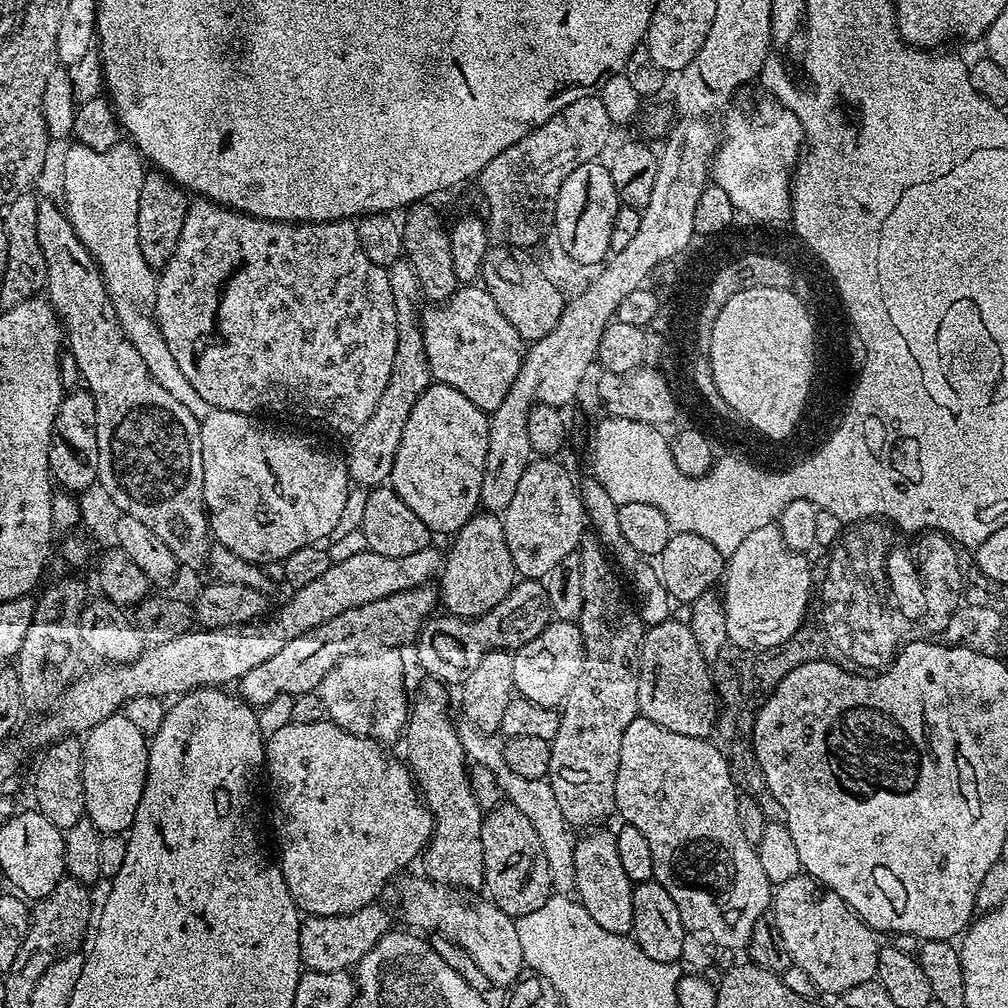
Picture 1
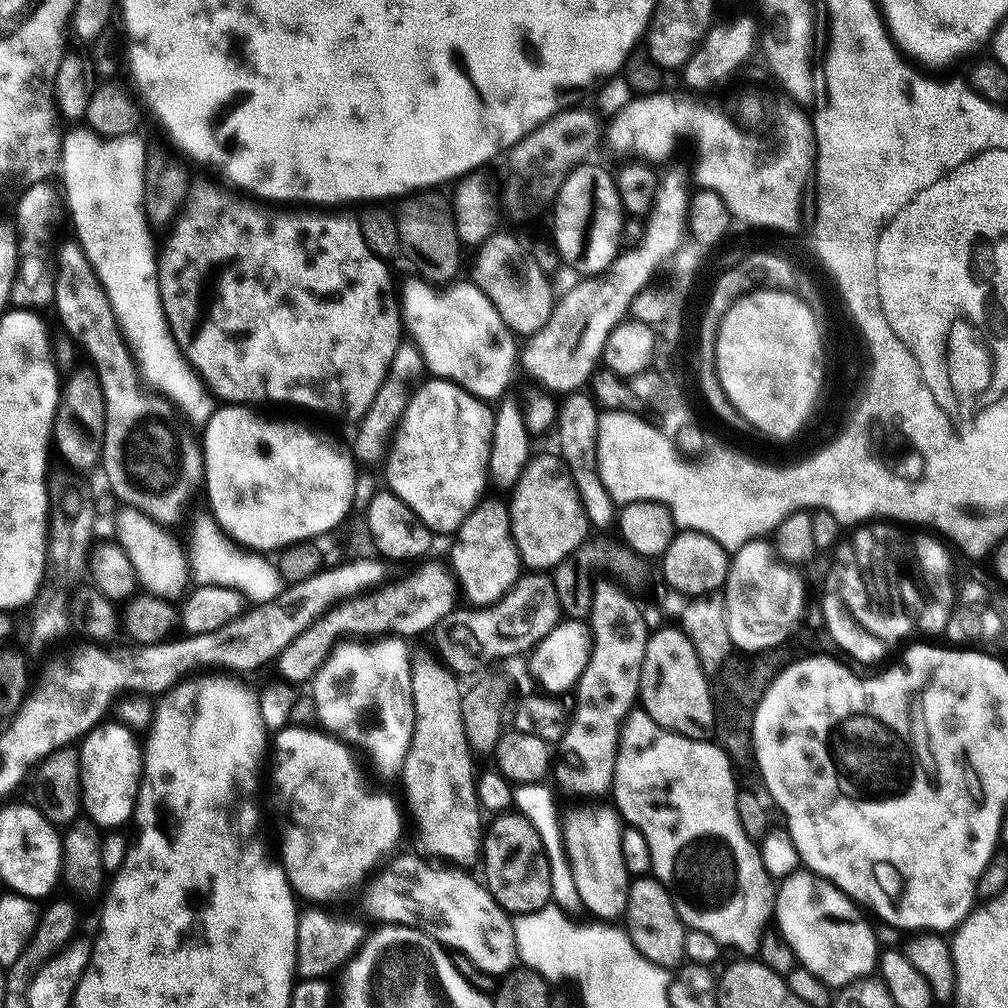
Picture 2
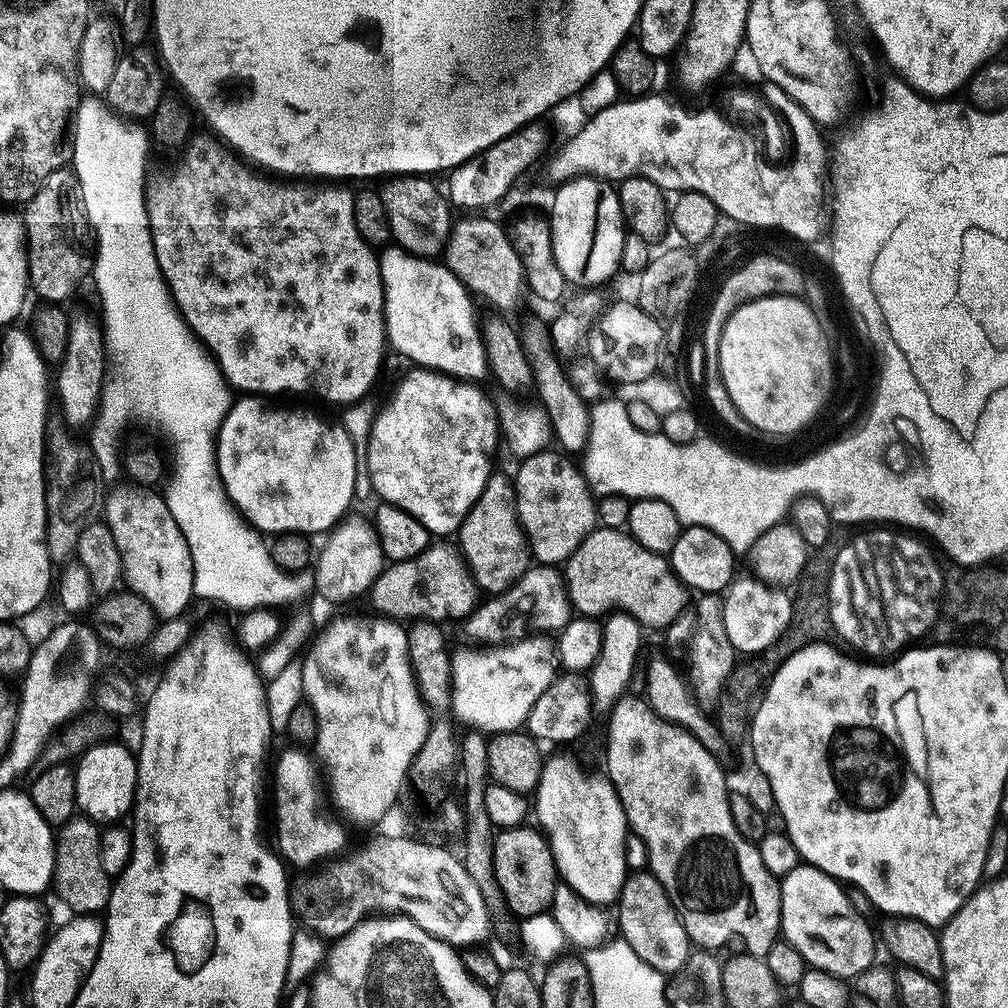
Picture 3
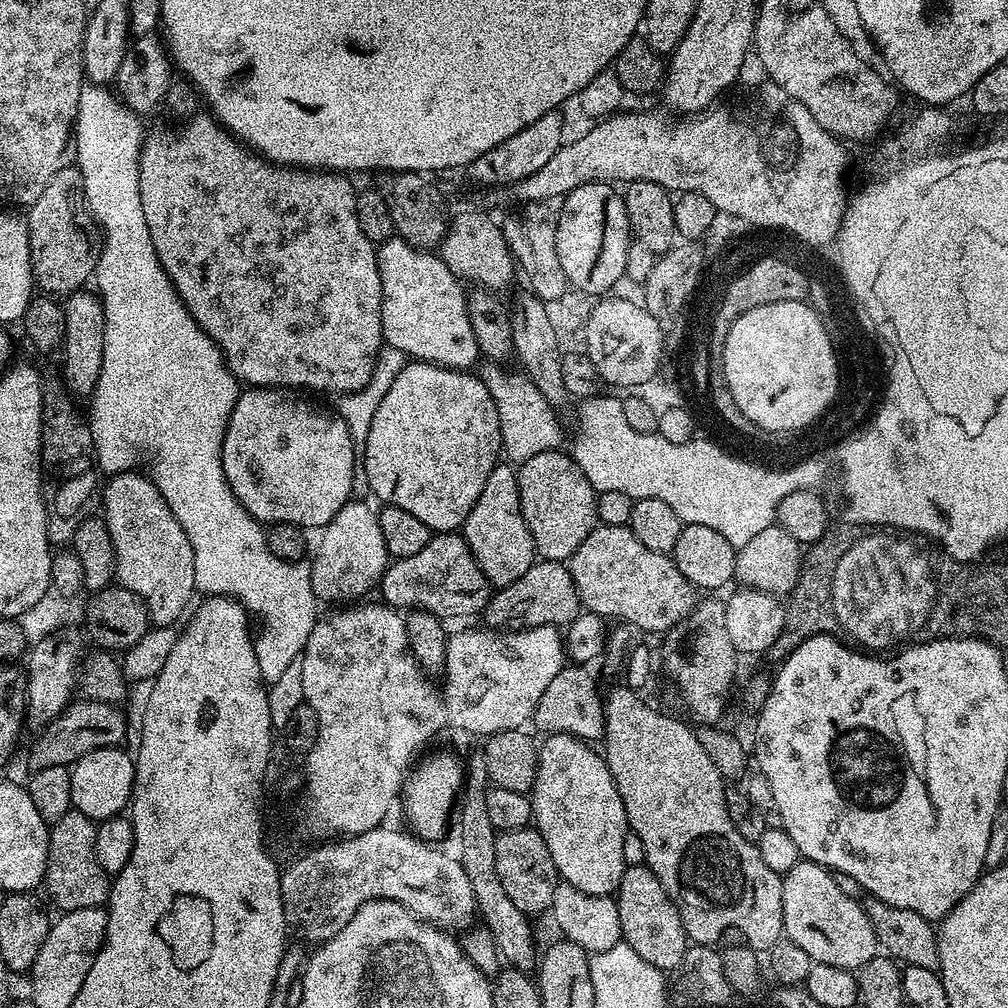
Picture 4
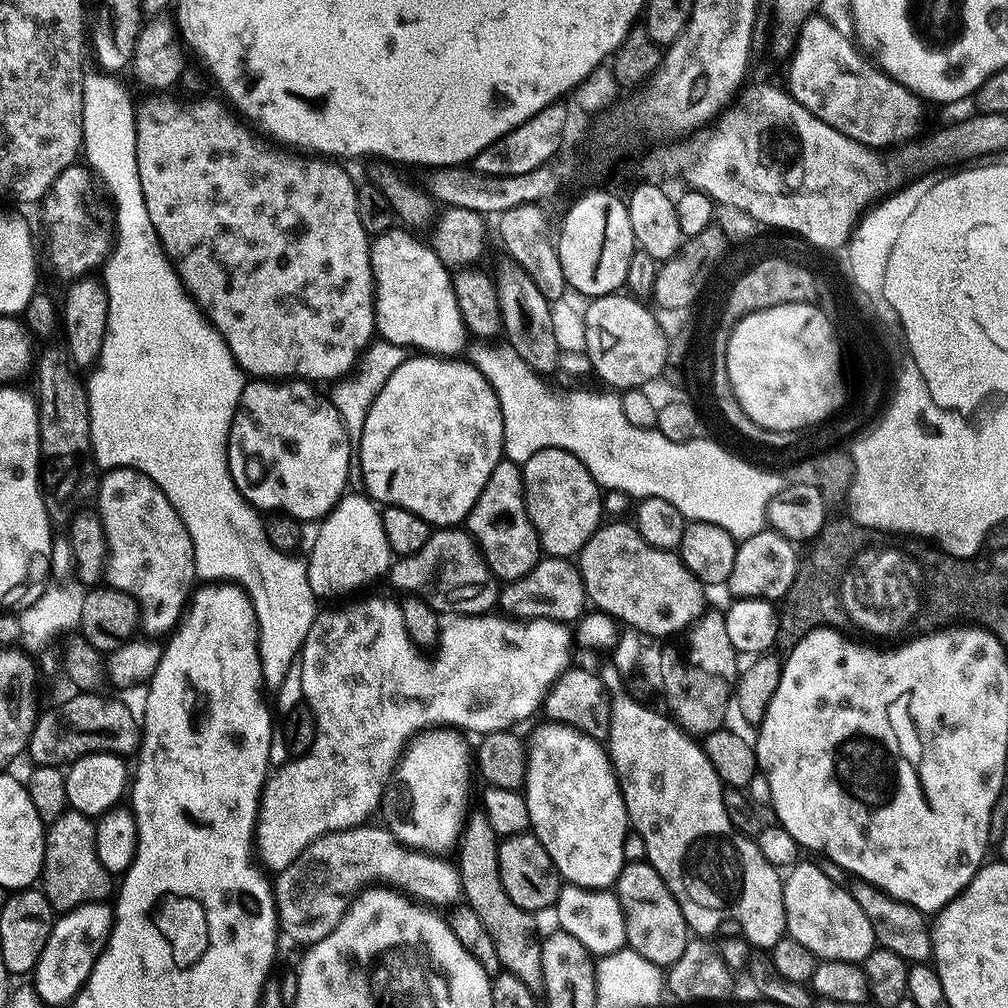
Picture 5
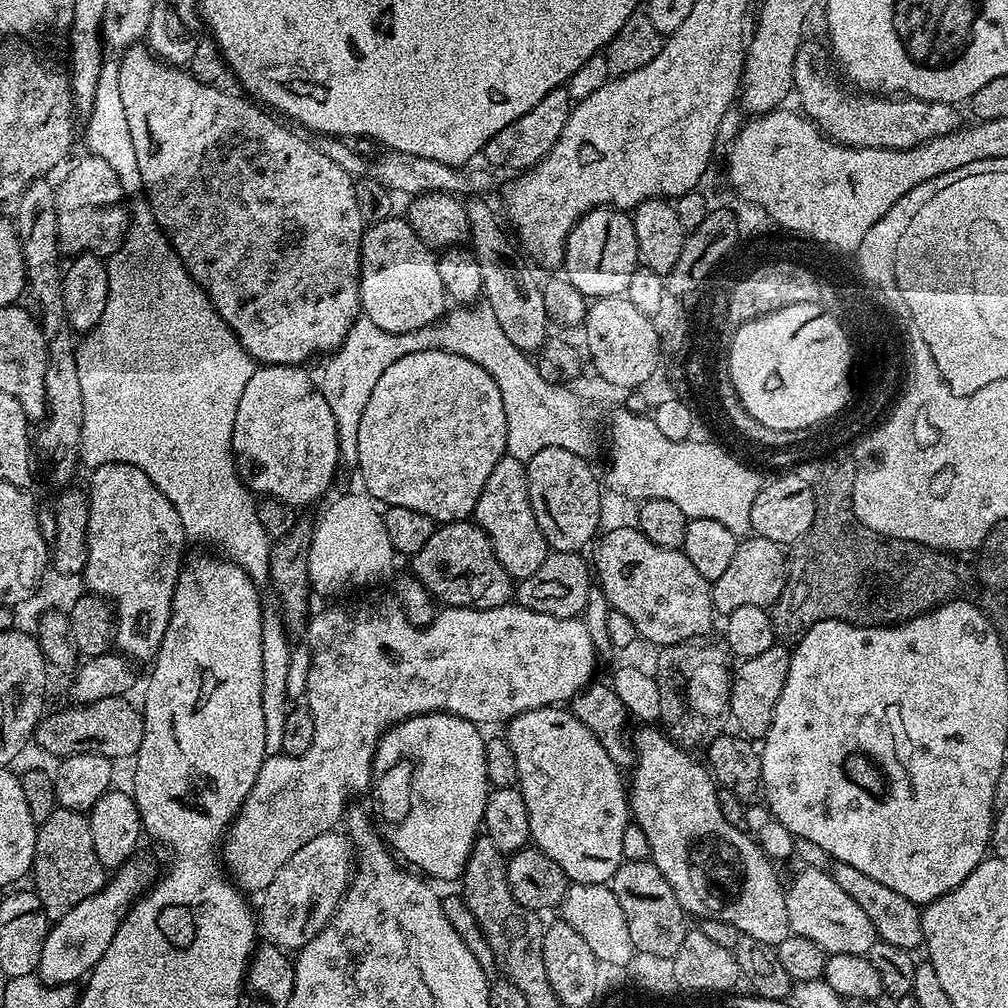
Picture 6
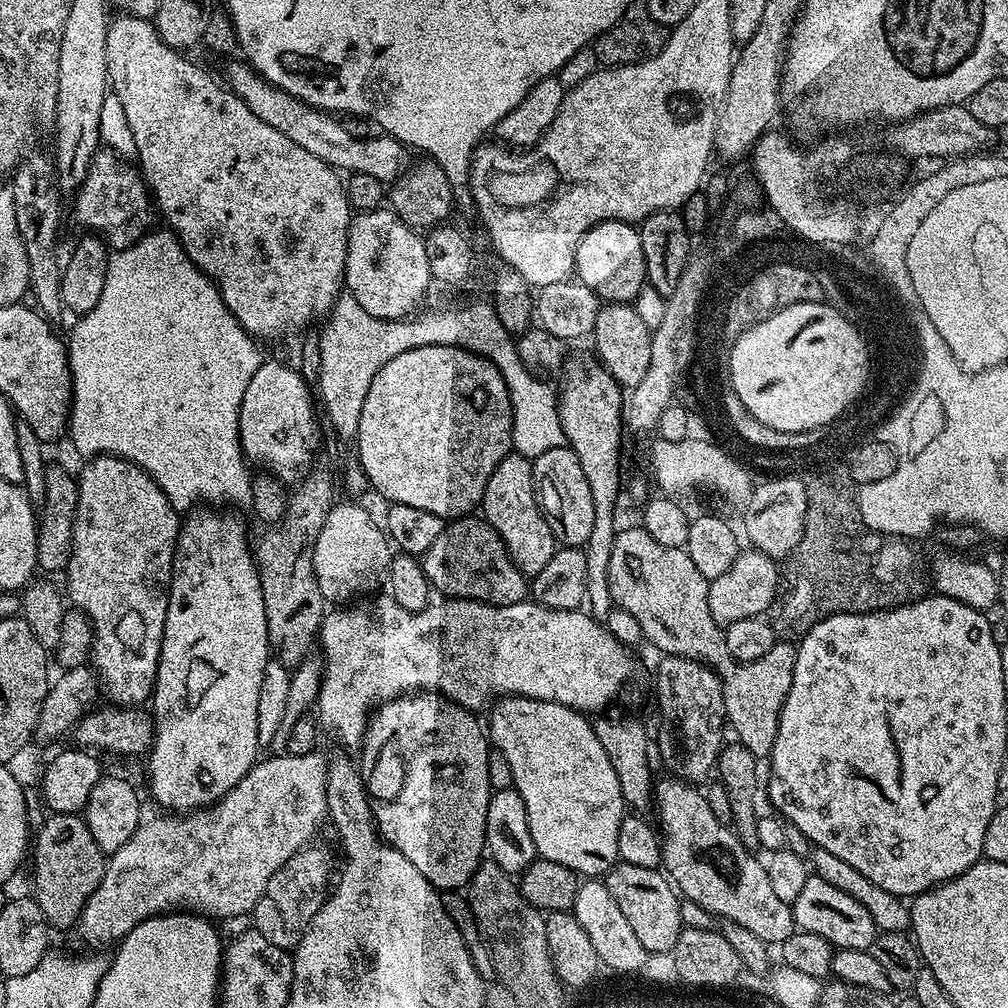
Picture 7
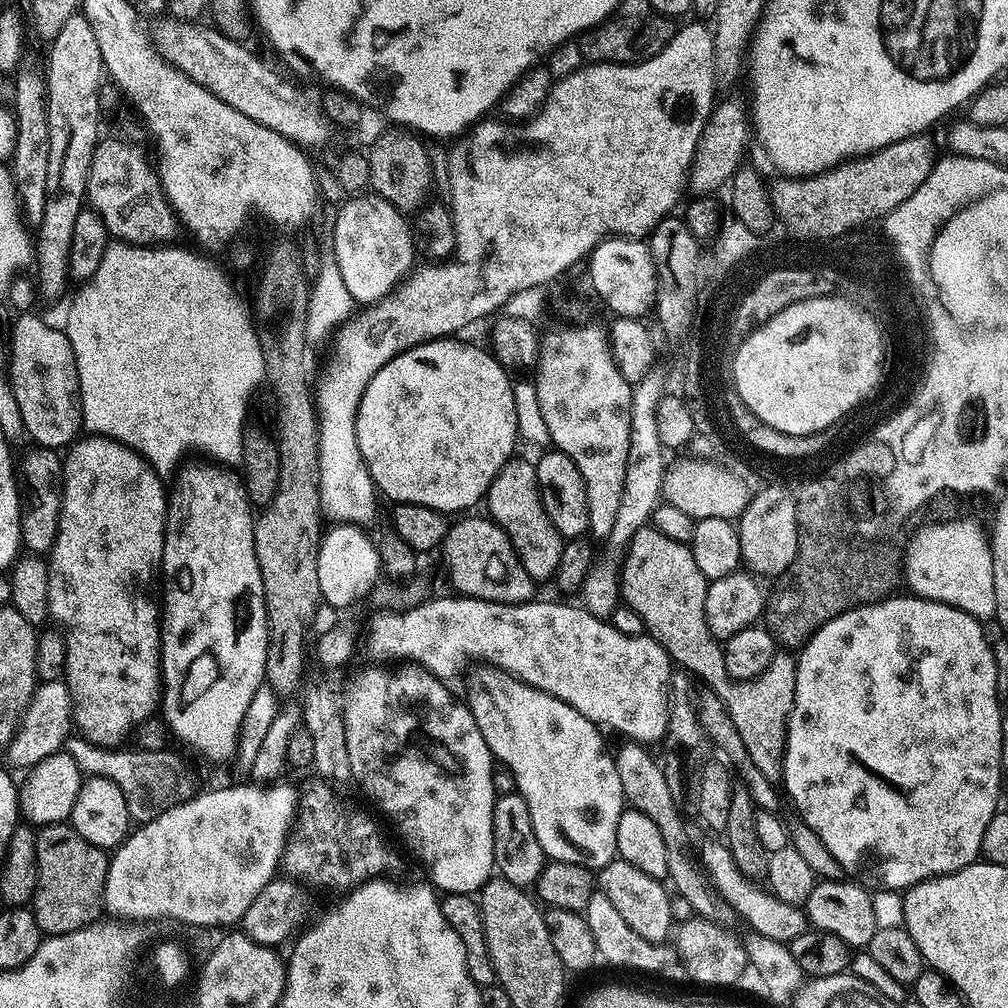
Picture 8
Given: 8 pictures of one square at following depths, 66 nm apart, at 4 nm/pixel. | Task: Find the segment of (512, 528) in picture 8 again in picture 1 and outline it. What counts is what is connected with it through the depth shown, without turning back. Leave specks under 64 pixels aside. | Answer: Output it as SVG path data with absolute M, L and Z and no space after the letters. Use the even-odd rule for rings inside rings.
M487 510L477 511L451 537L452 549L446 552L442 564L444 576L444 592L442 588L442 604L454 616L475 618L486 614L516 583L518 573L510 558L510 546L506 546L504 521L499 515Z

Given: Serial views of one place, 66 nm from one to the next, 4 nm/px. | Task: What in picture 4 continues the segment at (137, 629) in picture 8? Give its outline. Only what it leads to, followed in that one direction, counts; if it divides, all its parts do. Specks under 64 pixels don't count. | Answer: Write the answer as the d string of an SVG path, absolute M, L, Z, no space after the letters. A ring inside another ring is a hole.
M129 470L111 477L108 485L103 485L104 513L102 519L108 528L112 539L112 545L116 551L116 574L115 579L119 587L138 594L148 607L148 618L156 626L172 626L176 619L184 612L192 592L197 591L196 579L194 578L194 550L190 546L190 538L186 538L186 530L174 518L166 498L152 483L147 475L139 476L139 471Z

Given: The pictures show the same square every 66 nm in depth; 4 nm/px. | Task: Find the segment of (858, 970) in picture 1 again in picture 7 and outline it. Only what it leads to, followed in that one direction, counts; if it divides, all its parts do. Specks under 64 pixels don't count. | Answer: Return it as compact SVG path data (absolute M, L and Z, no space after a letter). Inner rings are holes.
M815 874L809 875L802 894L798 895L797 900L790 907L795 927L799 931L822 934L822 938L829 940L833 949L836 950L871 949L872 941L878 935L874 918L870 918L870 914L866 910L866 906L862 906L862 902L850 898L850 894L842 894L842 890L830 886L830 882L822 882L822 878Z

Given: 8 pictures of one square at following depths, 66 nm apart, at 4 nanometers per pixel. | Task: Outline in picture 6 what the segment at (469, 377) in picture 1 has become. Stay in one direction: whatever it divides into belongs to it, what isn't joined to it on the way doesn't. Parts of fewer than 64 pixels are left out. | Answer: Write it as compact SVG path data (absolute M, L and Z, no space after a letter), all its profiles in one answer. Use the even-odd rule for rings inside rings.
M389 218L377 224L369 224L364 229L364 237L360 239L360 306L366 319L374 322L374 326L382 326L382 330L386 330L387 332L417 332L422 326L435 324L437 320L445 315L446 307L444 308L444 304L446 305L446 297L444 287L442 286L442 278L438 278L437 257L434 255L433 249L427 248L416 237L414 230L408 225L407 219L396 219Z

